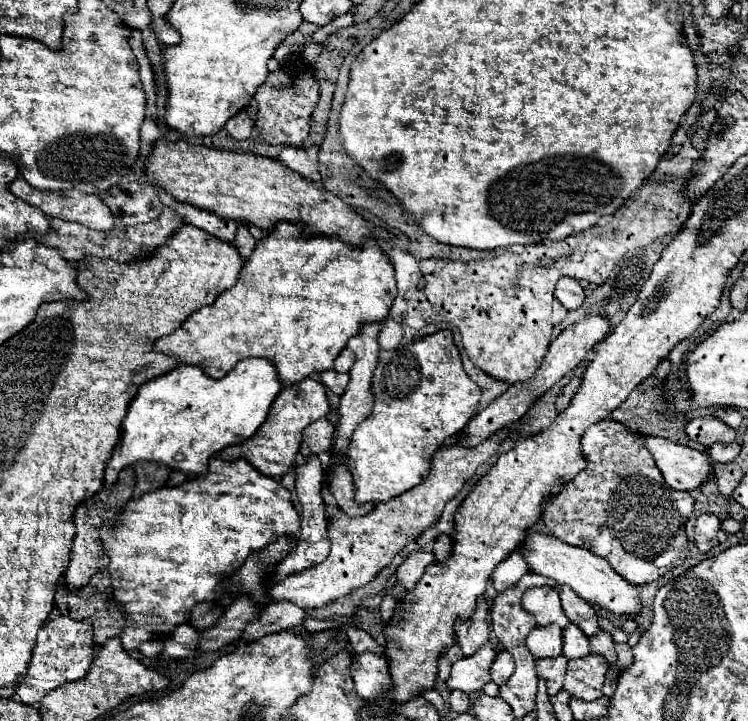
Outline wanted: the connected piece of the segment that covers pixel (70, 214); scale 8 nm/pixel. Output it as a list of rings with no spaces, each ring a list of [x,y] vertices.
[[[17,177],[13,183],[9,183],[9,191],[23,199],[25,203],[31,203],[35,207],[39,207],[47,217],[57,217],[57,219],[63,219],[63,221],[73,221],[73,223],[81,223],[89,229],[95,229],[95,231],[111,231],[113,227],[113,215],[109,211],[109,207],[105,205],[105,201],[97,195],[87,195],[87,193],[81,193],[81,191],[41,191],[41,189],[35,189],[31,187],[25,179]]]

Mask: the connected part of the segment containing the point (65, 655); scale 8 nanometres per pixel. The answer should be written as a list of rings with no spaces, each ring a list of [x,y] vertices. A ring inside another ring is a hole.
[[[63,615],[47,621],[37,635],[37,645],[33,649],[29,671],[23,683],[17,687],[15,699],[19,699],[25,705],[33,705],[39,703],[45,693],[57,689],[59,685],[83,679],[97,653],[97,647],[91,645],[91,639],[93,639],[93,629],[89,623],[77,623]]]

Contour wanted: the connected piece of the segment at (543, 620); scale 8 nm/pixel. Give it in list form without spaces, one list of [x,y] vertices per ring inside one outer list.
[[[533,587],[529,591],[523,593],[523,609],[533,613],[537,625],[545,627],[545,625],[559,625],[559,627],[567,627],[569,619],[563,613],[561,601],[559,601],[559,593],[553,587]]]

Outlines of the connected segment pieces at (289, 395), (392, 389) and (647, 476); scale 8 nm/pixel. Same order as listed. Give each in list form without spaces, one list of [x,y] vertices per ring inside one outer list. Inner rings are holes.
[[[303,379],[291,387],[285,387],[277,395],[277,399],[273,401],[273,405],[269,409],[265,423],[257,429],[257,433],[251,439],[243,441],[239,445],[225,447],[219,455],[223,455],[225,461],[245,459],[265,477],[283,477],[295,463],[303,429],[309,423],[313,423],[315,419],[321,419],[325,415],[329,415],[329,401],[327,401],[325,385],[315,379]]]
[[[449,329],[427,335],[395,351],[381,351],[379,365],[373,373],[373,395],[373,411],[357,425],[347,447],[347,465],[353,475],[357,503],[389,501],[421,483],[421,479],[425,479],[425,475],[429,473],[431,457],[443,447],[449,437],[459,433],[469,423],[481,399],[477,383],[469,379],[461,365],[459,351],[453,343],[453,333]]]
[[[603,419],[603,421],[595,423],[595,425],[591,425],[591,427],[585,431],[583,439],[581,439],[583,453],[585,453],[585,459],[587,459],[587,469],[583,469],[575,479],[571,479],[569,483],[563,485],[561,493],[555,495],[555,497],[545,505],[543,517],[541,517],[543,523],[545,523],[545,527],[549,529],[549,533],[551,533],[553,537],[565,541],[567,545],[585,547],[585,549],[591,551],[593,555],[599,555],[599,557],[607,559],[609,565],[611,565],[621,577],[625,577],[627,581],[631,581],[631,583],[635,583],[635,585],[653,583],[653,581],[657,581],[659,577],[663,577],[669,569],[681,565],[681,563],[687,559],[687,555],[689,555],[689,541],[687,541],[687,533],[685,533],[685,523],[687,523],[687,519],[689,519],[691,513],[693,513],[693,497],[691,497],[689,493],[685,493],[685,491],[675,491],[675,489],[671,489],[671,487],[663,481],[661,471],[657,469],[655,461],[653,461],[651,455],[649,455],[649,449],[641,443],[641,439],[643,439],[641,435],[637,435],[635,431],[629,431],[623,423],[615,423],[613,419]]]

